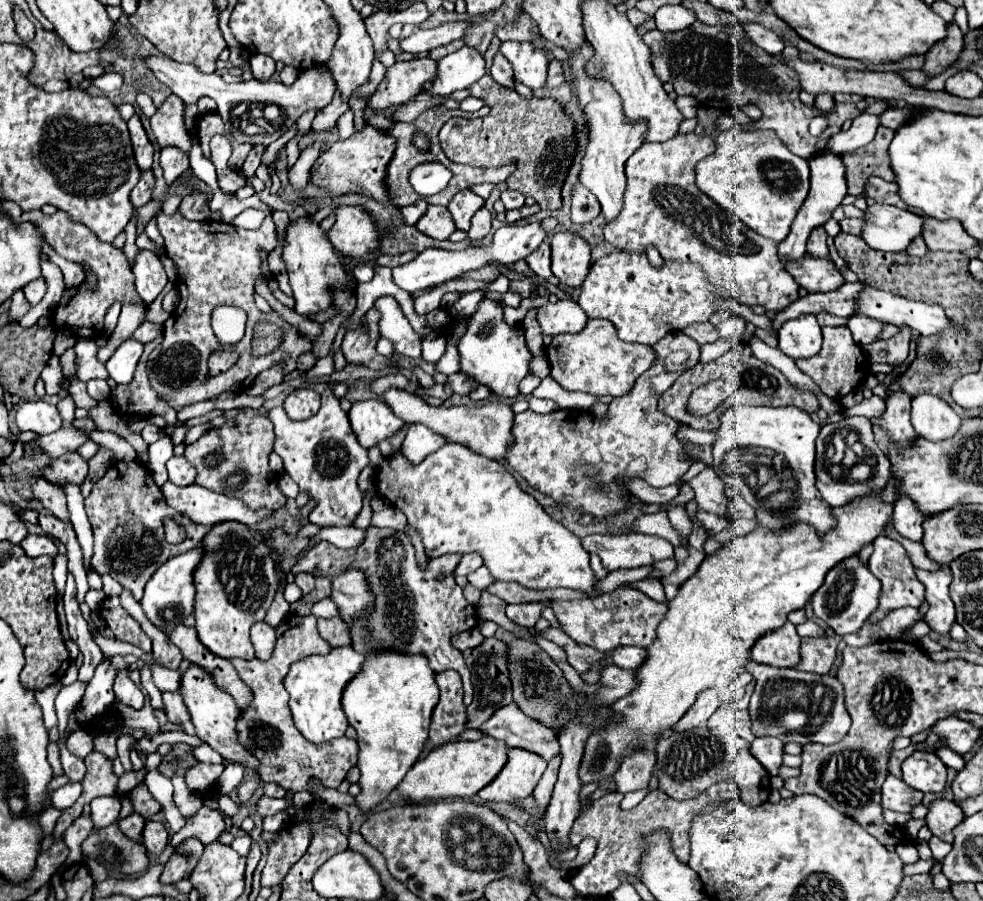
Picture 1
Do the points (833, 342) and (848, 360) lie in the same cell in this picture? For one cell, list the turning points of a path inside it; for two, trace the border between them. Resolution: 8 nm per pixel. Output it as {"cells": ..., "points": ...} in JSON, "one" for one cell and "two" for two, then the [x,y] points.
{"cells":"one","points":[[841,349]]}

